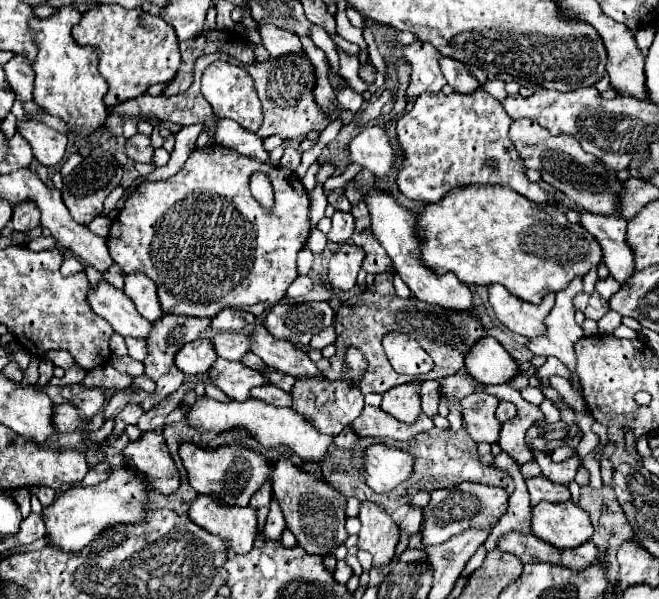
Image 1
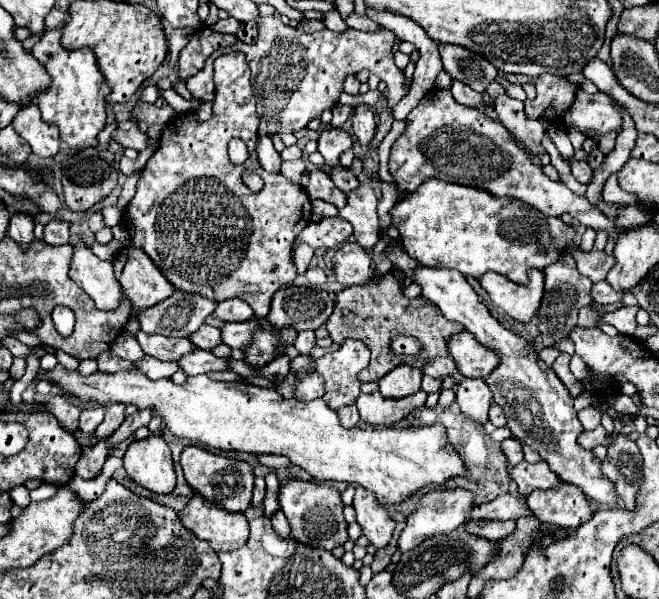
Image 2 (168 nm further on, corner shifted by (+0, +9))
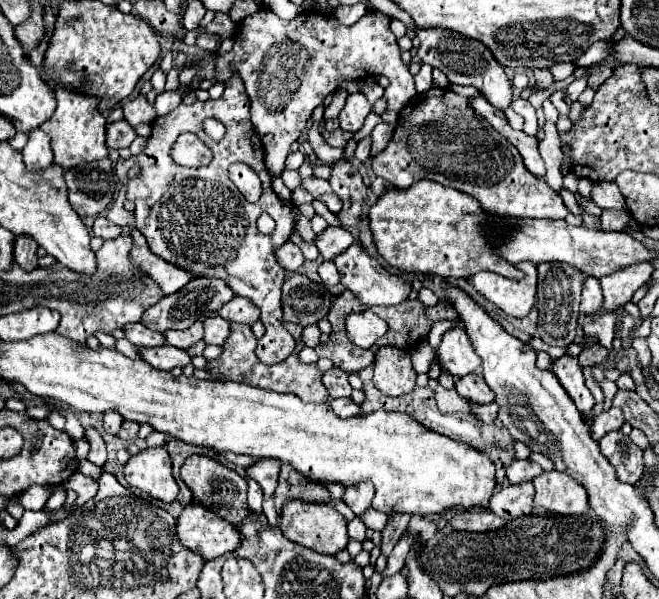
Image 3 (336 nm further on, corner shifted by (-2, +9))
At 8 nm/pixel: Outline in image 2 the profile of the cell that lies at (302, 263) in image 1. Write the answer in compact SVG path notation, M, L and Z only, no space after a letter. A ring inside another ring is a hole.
M324 217L320 223L308 223L308 227L300 233L300 241L310 247L330 249L348 241L352 235L352 225L342 217Z

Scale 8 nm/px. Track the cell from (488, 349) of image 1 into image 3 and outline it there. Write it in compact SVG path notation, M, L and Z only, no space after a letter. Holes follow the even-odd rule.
M454 327L442 335L436 357L440 367L456 379L474 373L480 367L480 359L462 327Z

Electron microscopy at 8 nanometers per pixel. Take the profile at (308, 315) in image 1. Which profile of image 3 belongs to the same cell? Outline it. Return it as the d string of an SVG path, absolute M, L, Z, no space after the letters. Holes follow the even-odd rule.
M292 275L282 285L282 309L284 309L284 321L298 323L302 327L314 325L320 319L324 319L330 311L332 295L330 291L314 283L306 275Z

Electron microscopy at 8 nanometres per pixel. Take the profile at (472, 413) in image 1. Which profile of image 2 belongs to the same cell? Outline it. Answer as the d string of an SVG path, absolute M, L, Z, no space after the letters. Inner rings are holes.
M464 379L456 387L456 401L464 415L484 425L488 421L488 409L492 403L492 391L484 379Z

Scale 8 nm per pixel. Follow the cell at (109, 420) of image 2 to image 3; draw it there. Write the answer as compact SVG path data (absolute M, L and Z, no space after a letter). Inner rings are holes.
M114 411L104 413L104 431L106 431L108 435L118 435L122 421L124 421L124 419L122 419L118 413L114 413Z

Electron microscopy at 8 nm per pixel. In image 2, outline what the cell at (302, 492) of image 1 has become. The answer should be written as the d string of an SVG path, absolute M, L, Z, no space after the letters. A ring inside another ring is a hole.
M290 479L280 487L280 507L292 527L292 537L298 543L320 547L326 551L332 551L338 545L344 545L348 541L346 533L346 521L342 517L344 503L340 499L340 491L318 485L312 481L302 481L302 479Z

